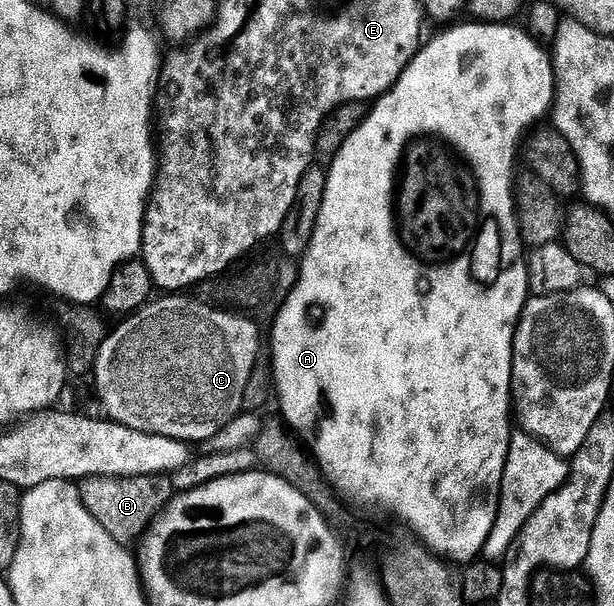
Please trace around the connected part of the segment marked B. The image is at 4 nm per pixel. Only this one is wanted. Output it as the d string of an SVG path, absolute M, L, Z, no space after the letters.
M169 474L131 475L115 477L112 475L94 475L77 484L82 504L104 525L117 543L131 545L159 518L160 512L176 494L176 488Z

